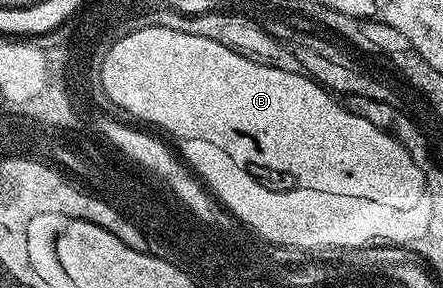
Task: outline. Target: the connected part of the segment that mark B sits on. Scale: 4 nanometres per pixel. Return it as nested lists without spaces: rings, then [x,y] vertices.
[[[145,24],[141,31],[123,35],[107,52],[102,64],[102,84],[109,102],[113,101],[119,109],[126,110],[131,117],[138,118],[141,122],[150,122],[151,125],[166,130],[166,135],[180,134],[196,136],[196,138],[210,138],[211,140],[213,138],[251,138],[251,140],[255,140],[259,158],[263,162],[271,162],[269,168],[271,168],[273,176],[277,176],[277,168],[279,168],[279,176],[283,176],[287,184],[315,186],[320,190],[362,195],[367,199],[374,199],[376,202],[388,203],[389,206],[398,207],[400,210],[415,208],[418,203],[418,195],[423,189],[421,174],[417,174],[417,170],[413,170],[413,162],[409,162],[407,152],[399,149],[397,139],[385,130],[375,128],[375,124],[363,120],[363,116],[355,116],[349,112],[324,86],[320,86],[306,75],[296,75],[293,72],[265,67],[264,64],[254,62],[251,58],[245,58],[242,54],[231,52],[231,48],[223,48],[223,44],[215,44],[215,40],[203,40],[203,36],[191,36],[187,32]]]

